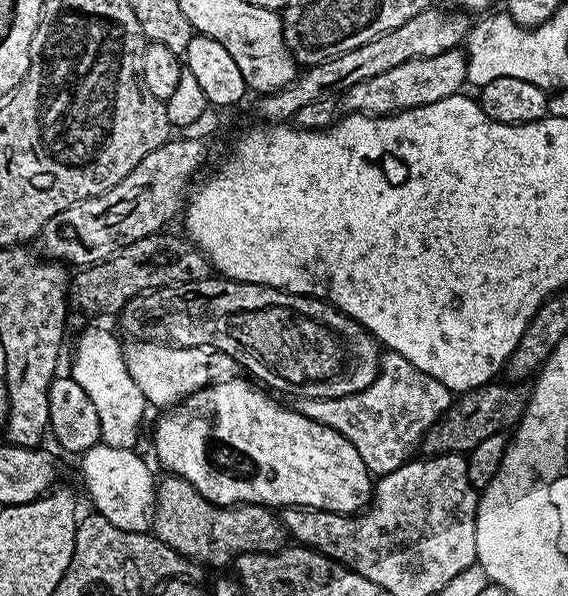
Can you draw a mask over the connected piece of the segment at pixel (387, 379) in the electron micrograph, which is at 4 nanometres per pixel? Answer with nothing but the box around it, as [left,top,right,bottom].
[299,350,454,477]

